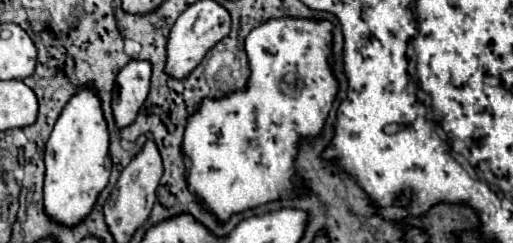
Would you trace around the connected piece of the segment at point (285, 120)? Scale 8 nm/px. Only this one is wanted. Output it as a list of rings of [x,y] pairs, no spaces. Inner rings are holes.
[[[280,18],[256,26],[246,38],[250,62],[248,88],[220,100],[206,98],[198,112],[188,118],[182,144],[184,154],[192,160],[188,168],[188,186],[218,220],[226,222],[232,214],[300,192],[300,180],[294,174],[298,144],[302,138],[314,138],[322,132],[324,120],[338,94],[338,80],[332,76],[328,64],[330,40],[332,24],[326,20]]]

